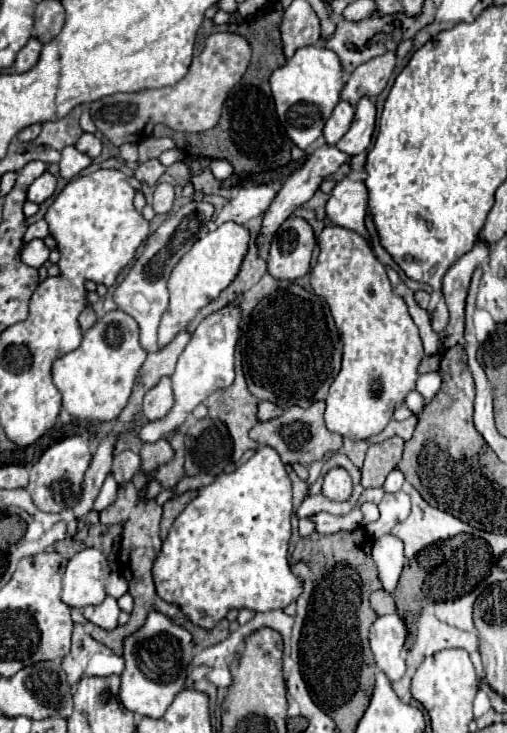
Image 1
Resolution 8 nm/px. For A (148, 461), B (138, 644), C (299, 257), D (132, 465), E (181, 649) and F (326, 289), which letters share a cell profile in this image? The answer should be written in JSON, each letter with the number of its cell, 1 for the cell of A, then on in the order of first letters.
{"A":1,"B":2,"C":3,"D":4,"E":2,"F":5}

